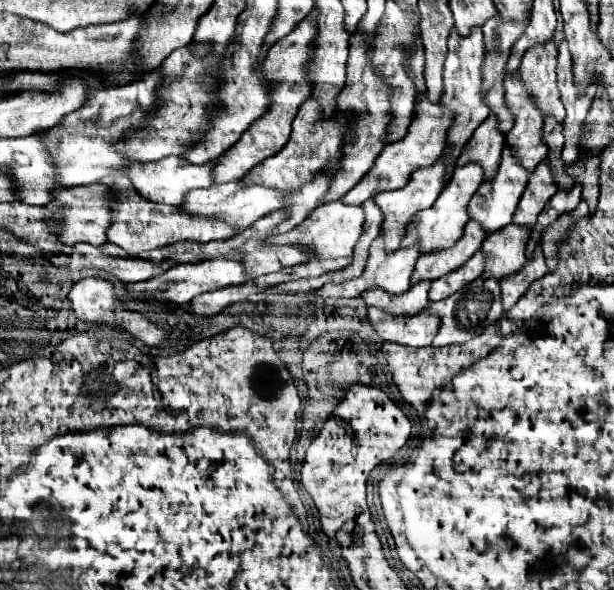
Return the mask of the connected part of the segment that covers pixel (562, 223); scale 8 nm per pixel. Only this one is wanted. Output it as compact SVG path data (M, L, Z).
M581 199L579 205L569 211L569 213L563 213L559 215L559 219L555 223L551 223L551 227L545 227L543 229L543 235L541 235L541 247L543 247L543 255L549 263L555 263L557 259L557 243L563 239L565 231L583 215L589 215L589 207L587 207L587 201Z

